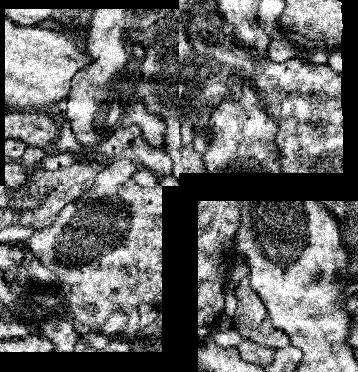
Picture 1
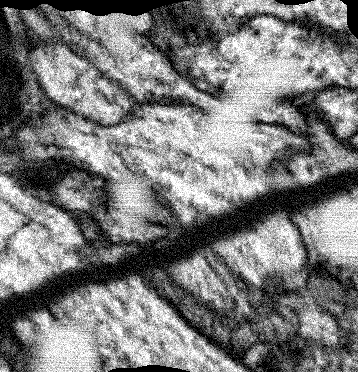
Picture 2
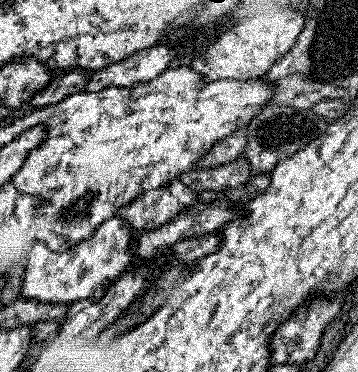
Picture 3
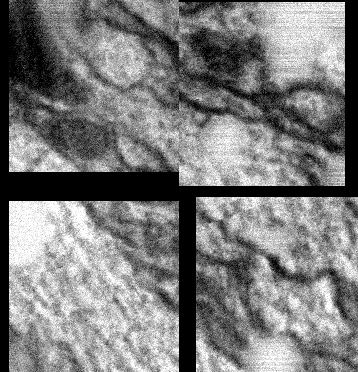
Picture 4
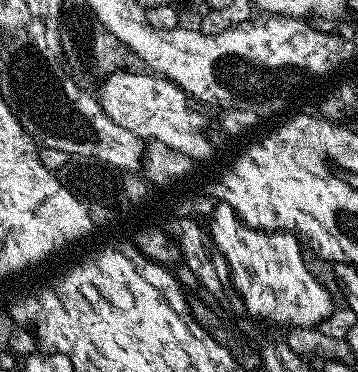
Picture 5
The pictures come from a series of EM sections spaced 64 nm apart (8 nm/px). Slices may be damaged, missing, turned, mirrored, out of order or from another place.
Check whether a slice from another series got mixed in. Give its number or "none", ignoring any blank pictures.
1

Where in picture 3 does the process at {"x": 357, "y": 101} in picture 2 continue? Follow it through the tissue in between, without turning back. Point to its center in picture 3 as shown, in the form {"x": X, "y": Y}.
{"x": 17, "y": 81}

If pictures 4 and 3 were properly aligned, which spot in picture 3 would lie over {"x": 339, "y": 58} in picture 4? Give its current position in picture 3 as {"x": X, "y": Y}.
{"x": 1, "y": 32}

